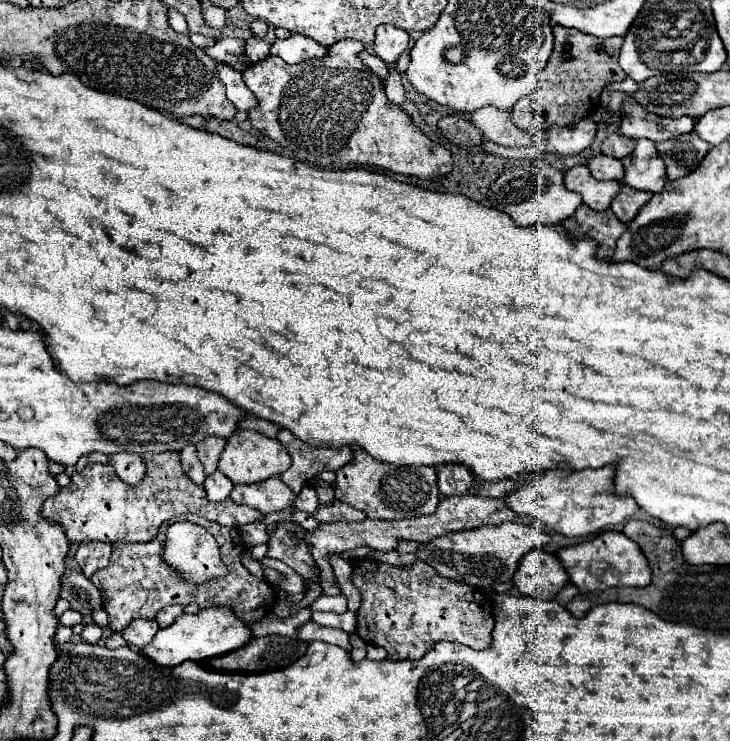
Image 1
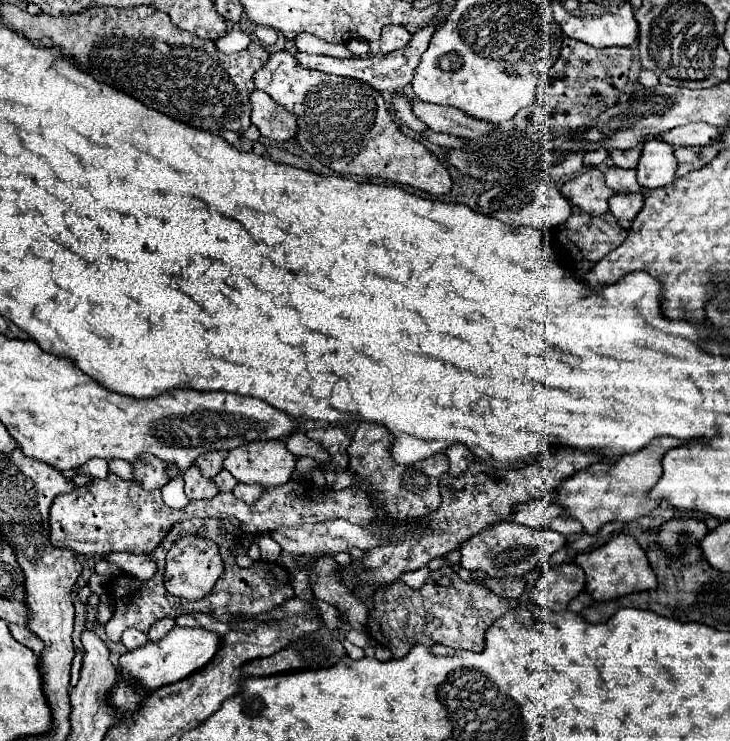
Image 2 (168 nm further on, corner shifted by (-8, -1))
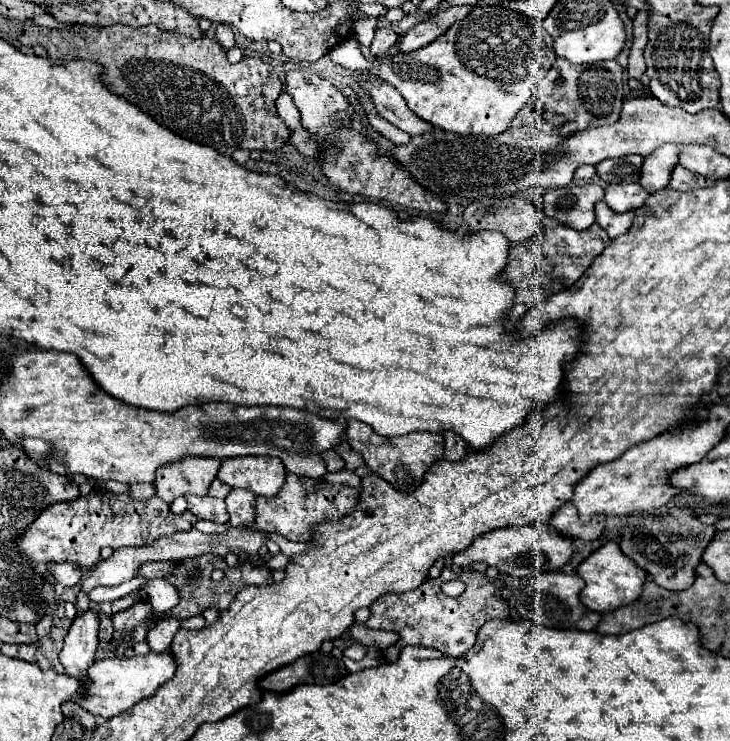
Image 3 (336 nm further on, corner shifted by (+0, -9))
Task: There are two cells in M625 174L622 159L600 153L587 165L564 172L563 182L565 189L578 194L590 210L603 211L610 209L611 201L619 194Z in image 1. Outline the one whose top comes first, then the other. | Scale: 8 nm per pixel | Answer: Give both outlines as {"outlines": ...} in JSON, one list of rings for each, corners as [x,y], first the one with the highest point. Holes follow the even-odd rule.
{"outlines":[[[[600,153],[594,156],[586,166],[597,181],[616,181],[622,183],[625,179],[626,172],[622,159]]],[[[586,165],[574,166],[564,172],[563,182],[566,190],[578,194],[582,203],[594,211],[610,209],[611,201],[621,187],[620,182],[595,180]]]]}

